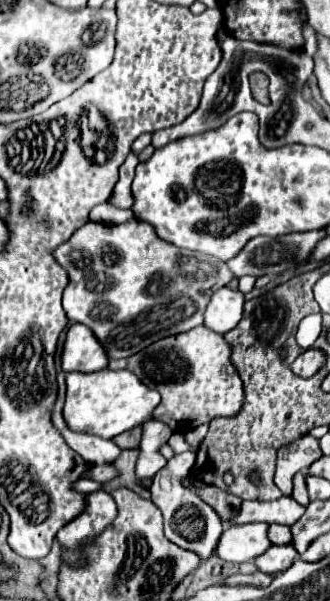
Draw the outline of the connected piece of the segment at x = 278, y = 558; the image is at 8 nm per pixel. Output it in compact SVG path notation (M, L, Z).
M271 545L271 549L267 549L267 553L263 553L255 559L255 565L259 571L273 575L279 571L285 571L295 559L297 559L297 551L293 545Z

